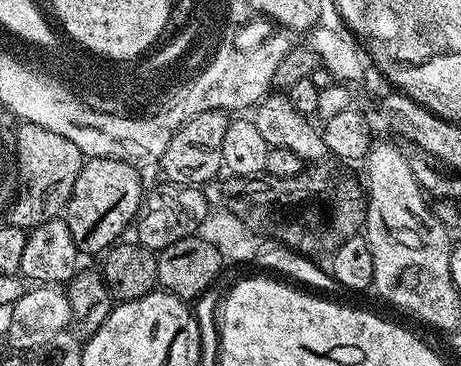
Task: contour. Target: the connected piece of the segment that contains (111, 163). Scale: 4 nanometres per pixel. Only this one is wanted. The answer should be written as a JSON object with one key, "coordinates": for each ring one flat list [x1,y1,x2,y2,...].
{"coordinates":[[93,157,85,160,78,179,74,179,74,191,68,197,68,208,62,214,81,254,103,254,123,238,120,236,124,228,135,222,146,193,146,189,140,186,140,173,136,165,116,158]]}

